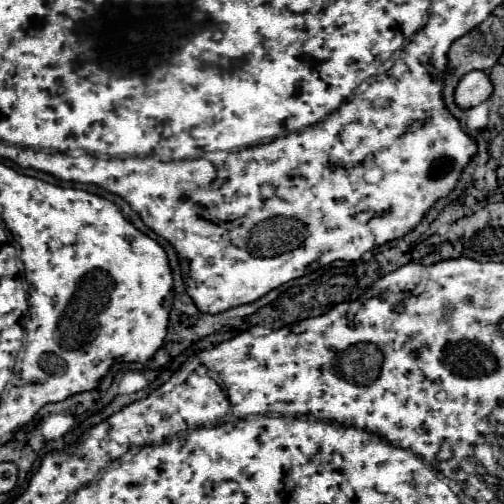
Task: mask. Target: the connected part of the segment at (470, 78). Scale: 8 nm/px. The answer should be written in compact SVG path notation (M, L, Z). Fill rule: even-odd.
M471 71L459 81L455 89L455 105L459 109L471 109L487 101L491 93L493 93L493 85L489 81L487 71Z

